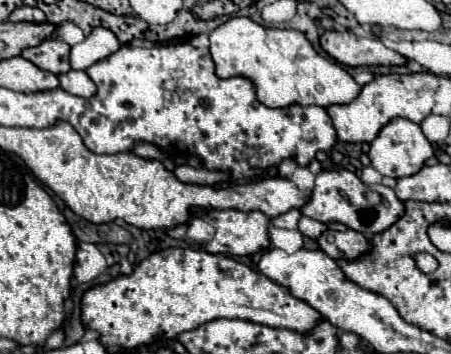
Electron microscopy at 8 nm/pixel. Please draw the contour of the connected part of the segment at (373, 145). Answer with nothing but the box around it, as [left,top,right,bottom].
[370,118,434,178]

